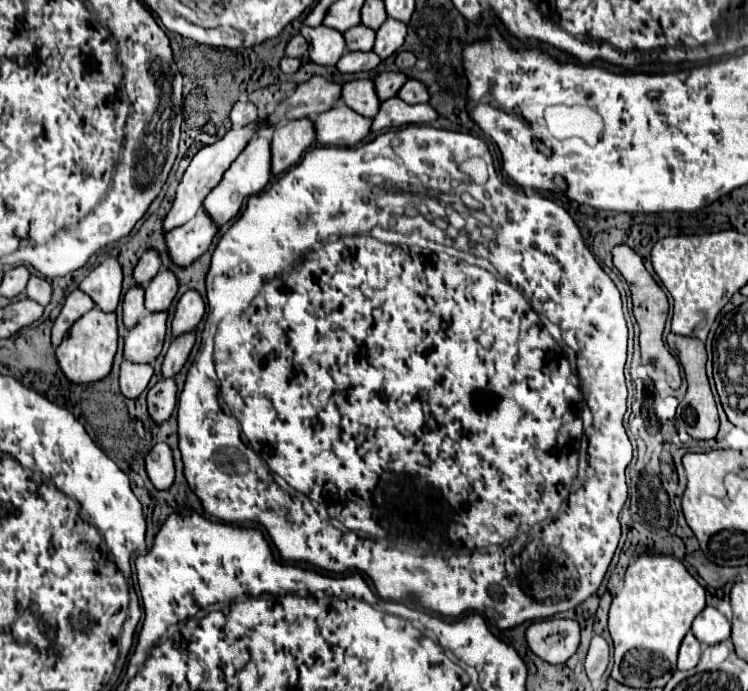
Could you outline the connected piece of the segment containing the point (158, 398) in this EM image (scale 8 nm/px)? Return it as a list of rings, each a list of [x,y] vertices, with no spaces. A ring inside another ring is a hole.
[[[174,379],[158,381],[150,391],[148,391],[148,413],[150,419],[156,425],[162,425],[164,421],[170,419],[172,411],[176,407],[176,383]]]

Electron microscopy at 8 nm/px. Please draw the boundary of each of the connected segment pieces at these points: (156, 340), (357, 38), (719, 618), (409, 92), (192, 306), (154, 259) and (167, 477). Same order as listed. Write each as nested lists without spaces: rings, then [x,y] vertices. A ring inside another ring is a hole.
[[[148,313],[134,329],[128,331],[124,343],[124,359],[130,363],[154,363],[162,351],[166,335],[166,313]]]
[[[356,25],[354,29],[348,29],[344,33],[344,39],[348,51],[372,51],[376,33],[364,25]]]
[[[706,607],[706,609],[694,619],[692,631],[694,631],[694,637],[696,637],[700,643],[714,645],[714,643],[720,643],[720,641],[730,639],[730,621],[728,621],[718,609]]]
[[[408,79],[408,81],[402,85],[402,89],[398,91],[398,97],[400,97],[402,101],[410,103],[410,105],[412,105],[412,103],[428,103],[428,99],[430,99],[426,87],[424,87],[420,81],[416,81],[416,79]]]
[[[186,291],[174,311],[174,319],[172,319],[172,339],[194,331],[200,323],[204,315],[204,301],[196,291]]]
[[[152,249],[146,251],[146,253],[140,257],[138,265],[134,267],[134,283],[144,287],[148,281],[152,281],[152,279],[156,277],[158,269],[160,269],[160,257],[158,257],[158,253],[152,251]]]
[[[156,443],[144,461],[146,461],[146,473],[152,485],[158,491],[170,489],[174,481],[174,461],[172,461],[170,447],[166,443]]]

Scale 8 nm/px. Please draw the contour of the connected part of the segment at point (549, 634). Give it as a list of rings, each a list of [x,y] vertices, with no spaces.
[[[546,619],[532,623],[526,631],[528,647],[550,665],[566,663],[578,649],[580,627],[574,619]]]

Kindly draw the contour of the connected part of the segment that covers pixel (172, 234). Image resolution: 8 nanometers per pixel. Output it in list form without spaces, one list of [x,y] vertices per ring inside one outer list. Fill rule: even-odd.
[[[198,211],[198,215],[186,225],[166,233],[166,249],[170,261],[176,267],[188,267],[208,251],[216,231],[218,227],[212,223],[212,219],[206,213]]]

